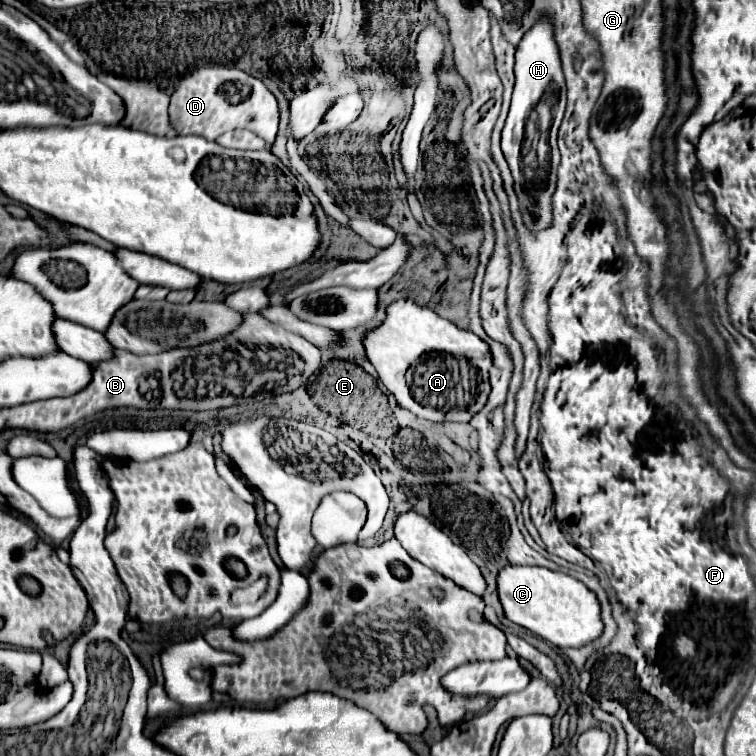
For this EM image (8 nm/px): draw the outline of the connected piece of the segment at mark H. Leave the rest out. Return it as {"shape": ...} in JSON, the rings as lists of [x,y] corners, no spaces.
{"shape":[[[541,18],[533,26],[533,30],[529,30],[523,36],[521,44],[517,46],[517,54],[515,54],[515,58],[517,58],[517,62],[515,62],[515,90],[513,90],[509,116],[507,116],[503,132],[501,132],[501,150],[503,150],[503,156],[505,156],[505,160],[509,164],[509,170],[511,170],[511,176],[513,176],[513,190],[517,194],[525,226],[531,224],[529,214],[527,214],[529,198],[527,198],[527,194],[521,192],[521,184],[525,182],[523,172],[521,172],[521,144],[523,144],[523,138],[525,138],[525,124],[529,120],[531,110],[537,104],[545,102],[549,92],[553,92],[553,96],[557,100],[557,104],[553,108],[553,122],[561,122],[563,112],[565,112],[565,100],[567,100],[567,96],[565,96],[565,78],[563,78],[563,72],[561,72],[561,62],[559,62],[559,56],[557,56],[557,44],[553,40],[551,30],[553,30],[551,22],[547,18]]]}

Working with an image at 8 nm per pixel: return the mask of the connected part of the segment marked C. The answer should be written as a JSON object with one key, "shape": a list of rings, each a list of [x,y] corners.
{"shape":[[[505,566],[497,574],[497,594],[503,612],[511,622],[539,634],[557,648],[579,648],[599,638],[603,632],[597,596],[585,588],[585,584],[563,572],[539,566]]]}

